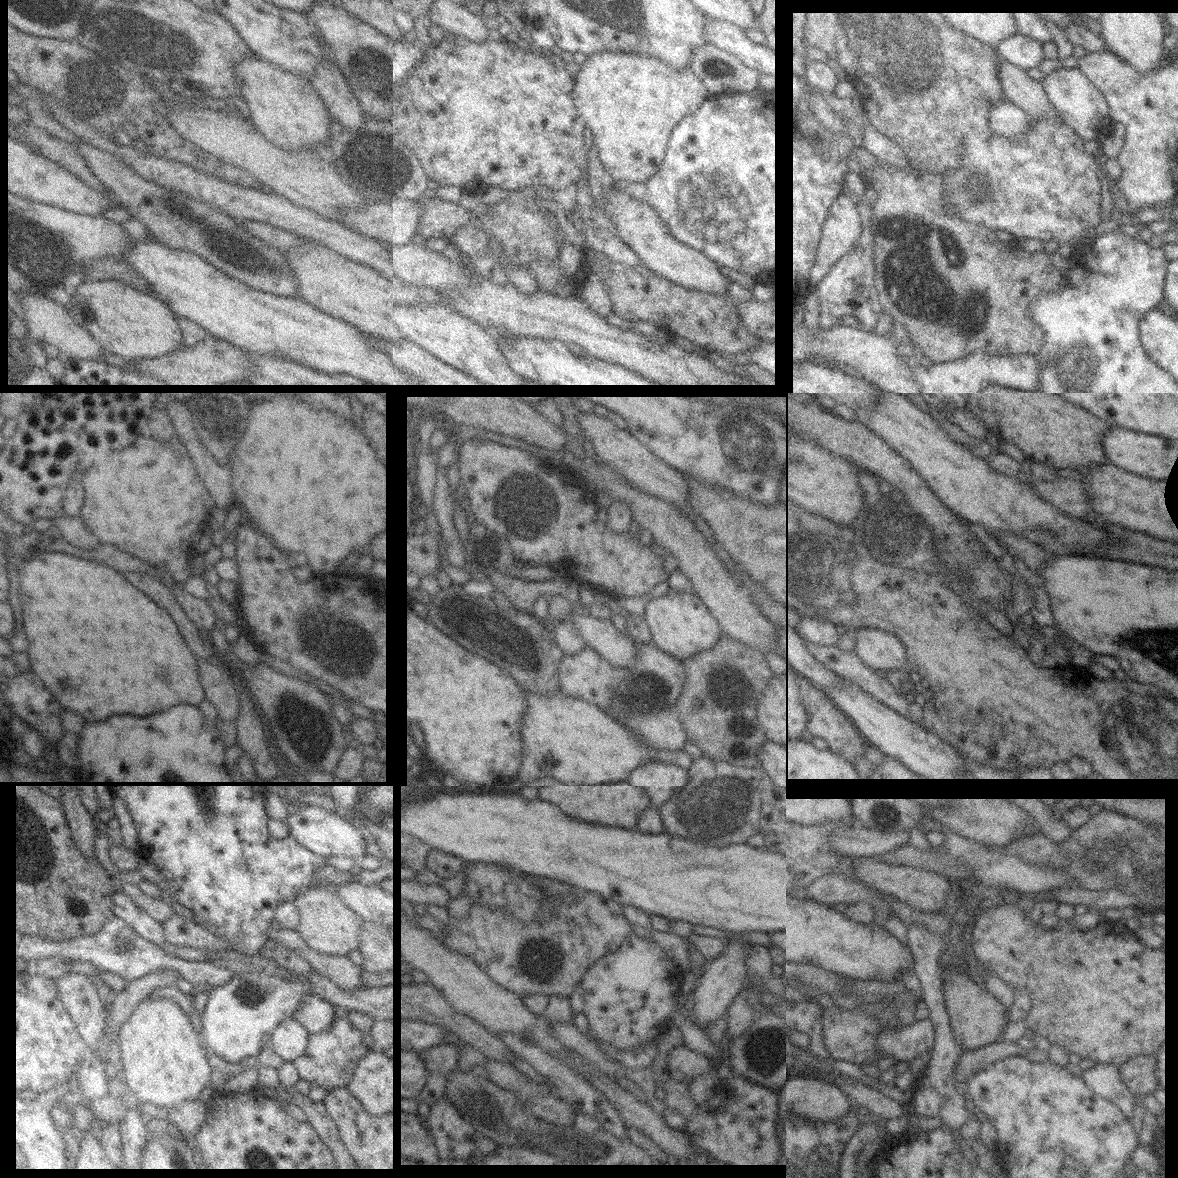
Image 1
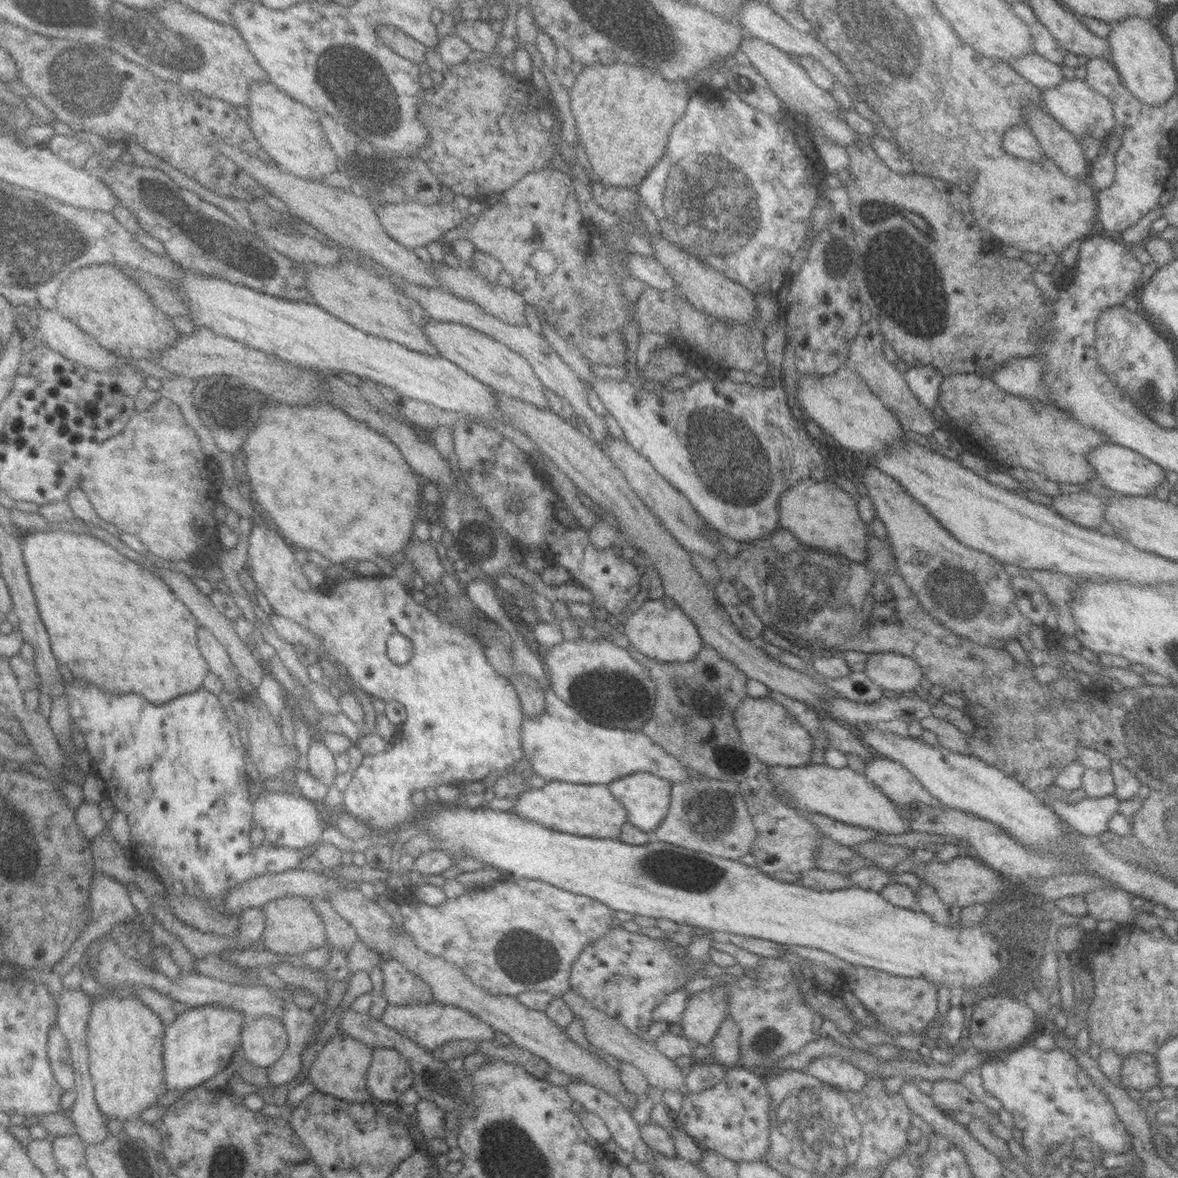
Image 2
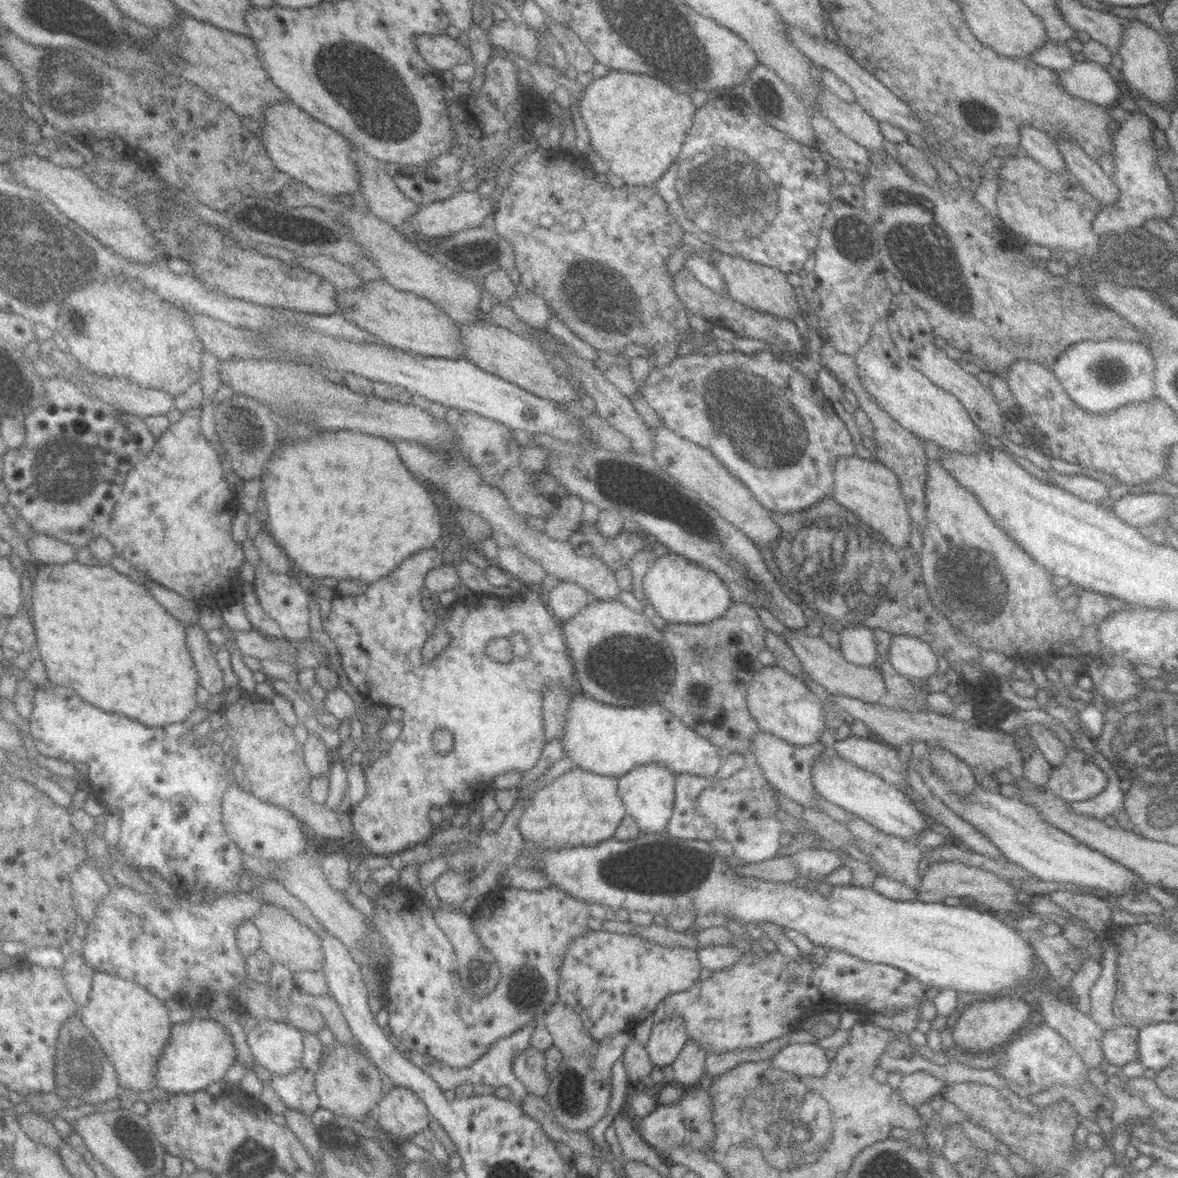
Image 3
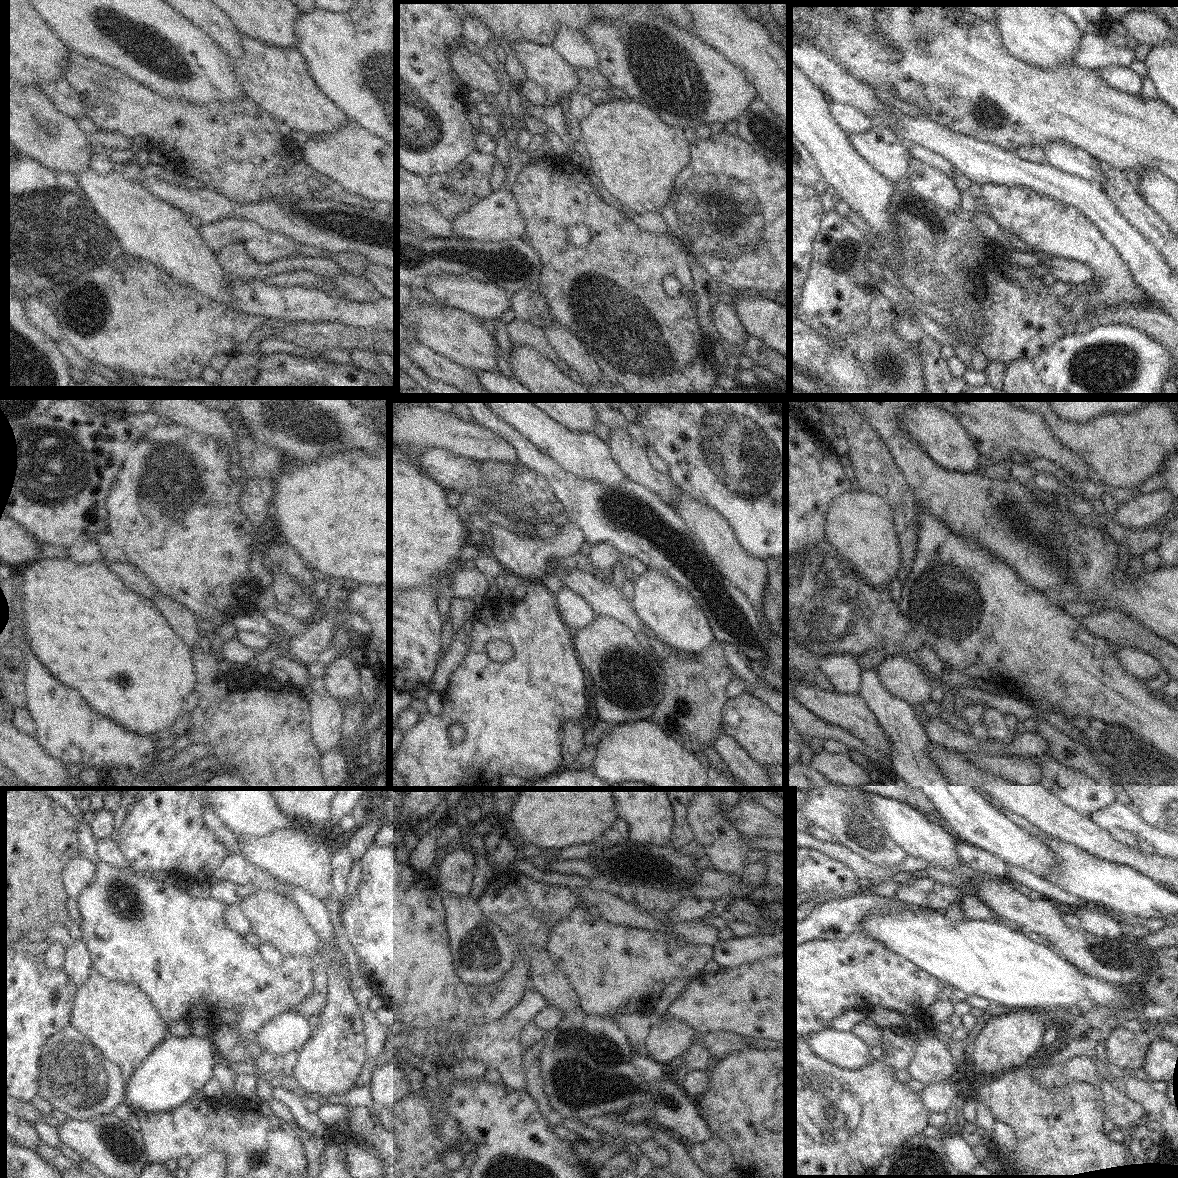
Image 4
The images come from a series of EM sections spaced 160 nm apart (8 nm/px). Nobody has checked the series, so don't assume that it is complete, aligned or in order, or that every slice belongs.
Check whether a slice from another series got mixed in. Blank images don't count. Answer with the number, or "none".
none

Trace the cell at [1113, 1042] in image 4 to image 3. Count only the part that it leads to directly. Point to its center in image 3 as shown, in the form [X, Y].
[1120, 1045]

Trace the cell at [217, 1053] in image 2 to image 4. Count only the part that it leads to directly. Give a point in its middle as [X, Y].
[177, 1072]

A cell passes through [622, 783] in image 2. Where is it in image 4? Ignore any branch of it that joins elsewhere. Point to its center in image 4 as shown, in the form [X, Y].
[646, 808]

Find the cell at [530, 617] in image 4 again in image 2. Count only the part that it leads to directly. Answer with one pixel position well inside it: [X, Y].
[463, 719]

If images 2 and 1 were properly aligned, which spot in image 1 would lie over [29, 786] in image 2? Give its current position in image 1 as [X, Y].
[34, 790]

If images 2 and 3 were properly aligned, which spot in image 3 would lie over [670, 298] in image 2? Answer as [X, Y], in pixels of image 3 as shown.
[686, 278]

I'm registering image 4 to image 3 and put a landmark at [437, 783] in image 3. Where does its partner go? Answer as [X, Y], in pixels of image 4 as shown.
[450, 774]

